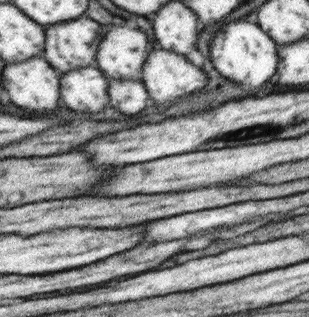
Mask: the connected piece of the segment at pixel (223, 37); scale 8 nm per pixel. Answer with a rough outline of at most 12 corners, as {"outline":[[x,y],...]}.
{"outline":[[246,19],[216,30],[211,61],[244,91],[264,87],[280,48]]}

